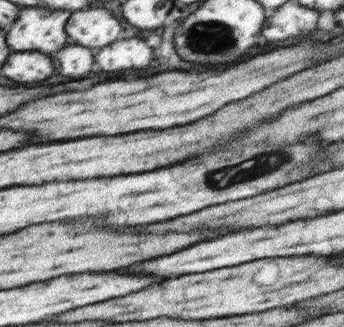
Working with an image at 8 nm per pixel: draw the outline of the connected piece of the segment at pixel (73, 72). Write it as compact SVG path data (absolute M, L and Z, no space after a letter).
M77 43L66 44L62 51L50 55L52 61L56 61L56 71L66 77L84 77L90 73L94 65L94 55L90 47Z

